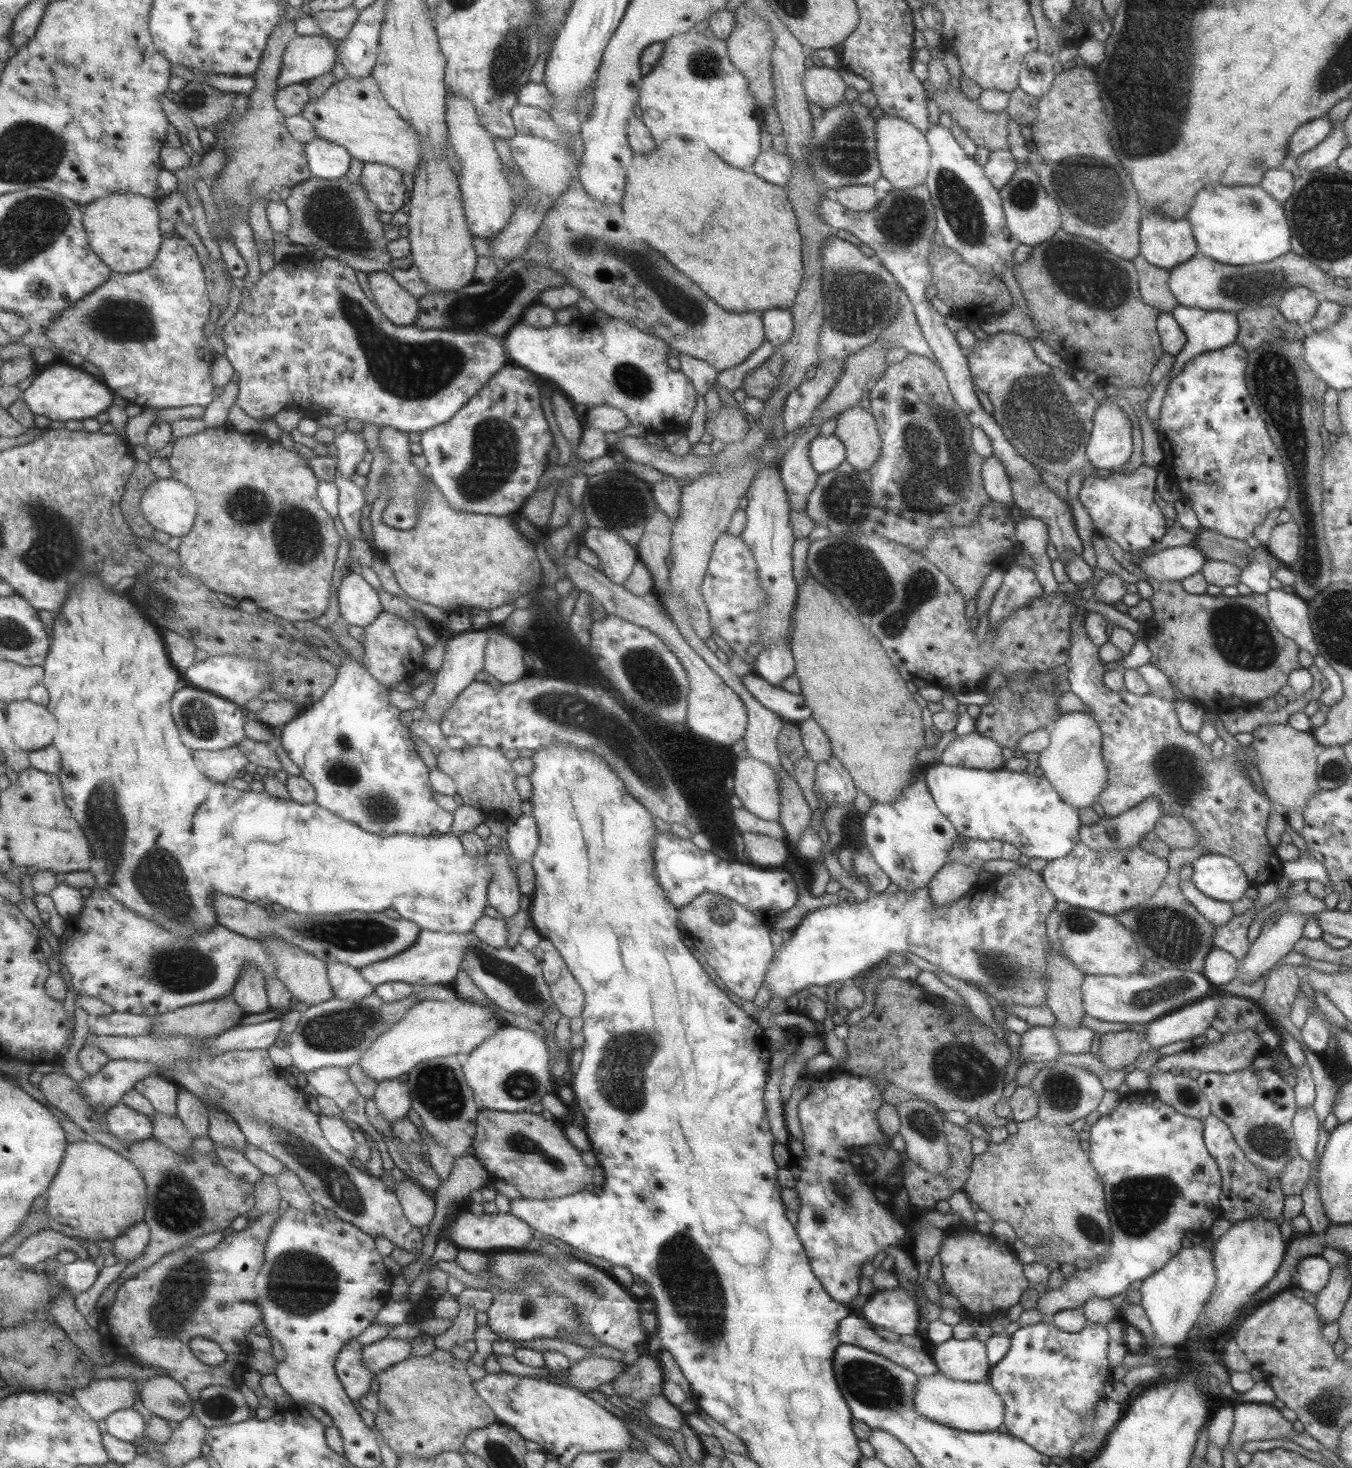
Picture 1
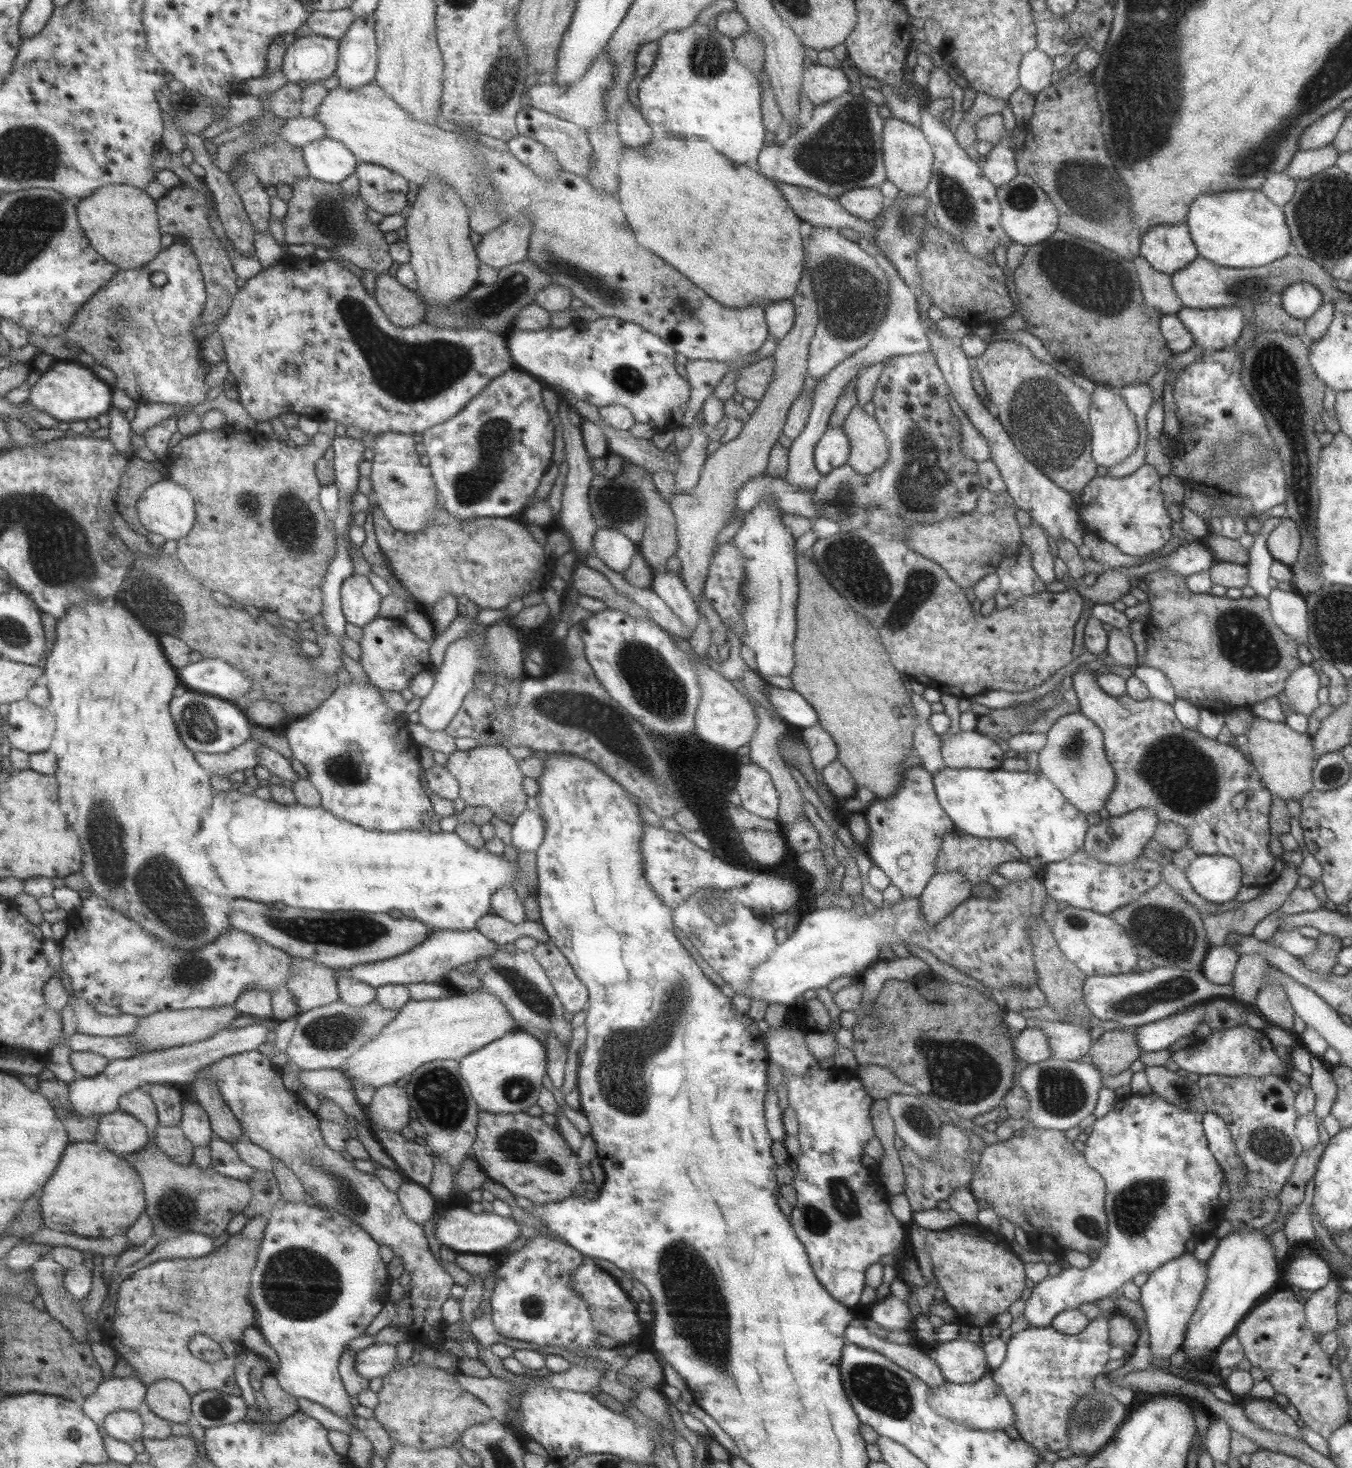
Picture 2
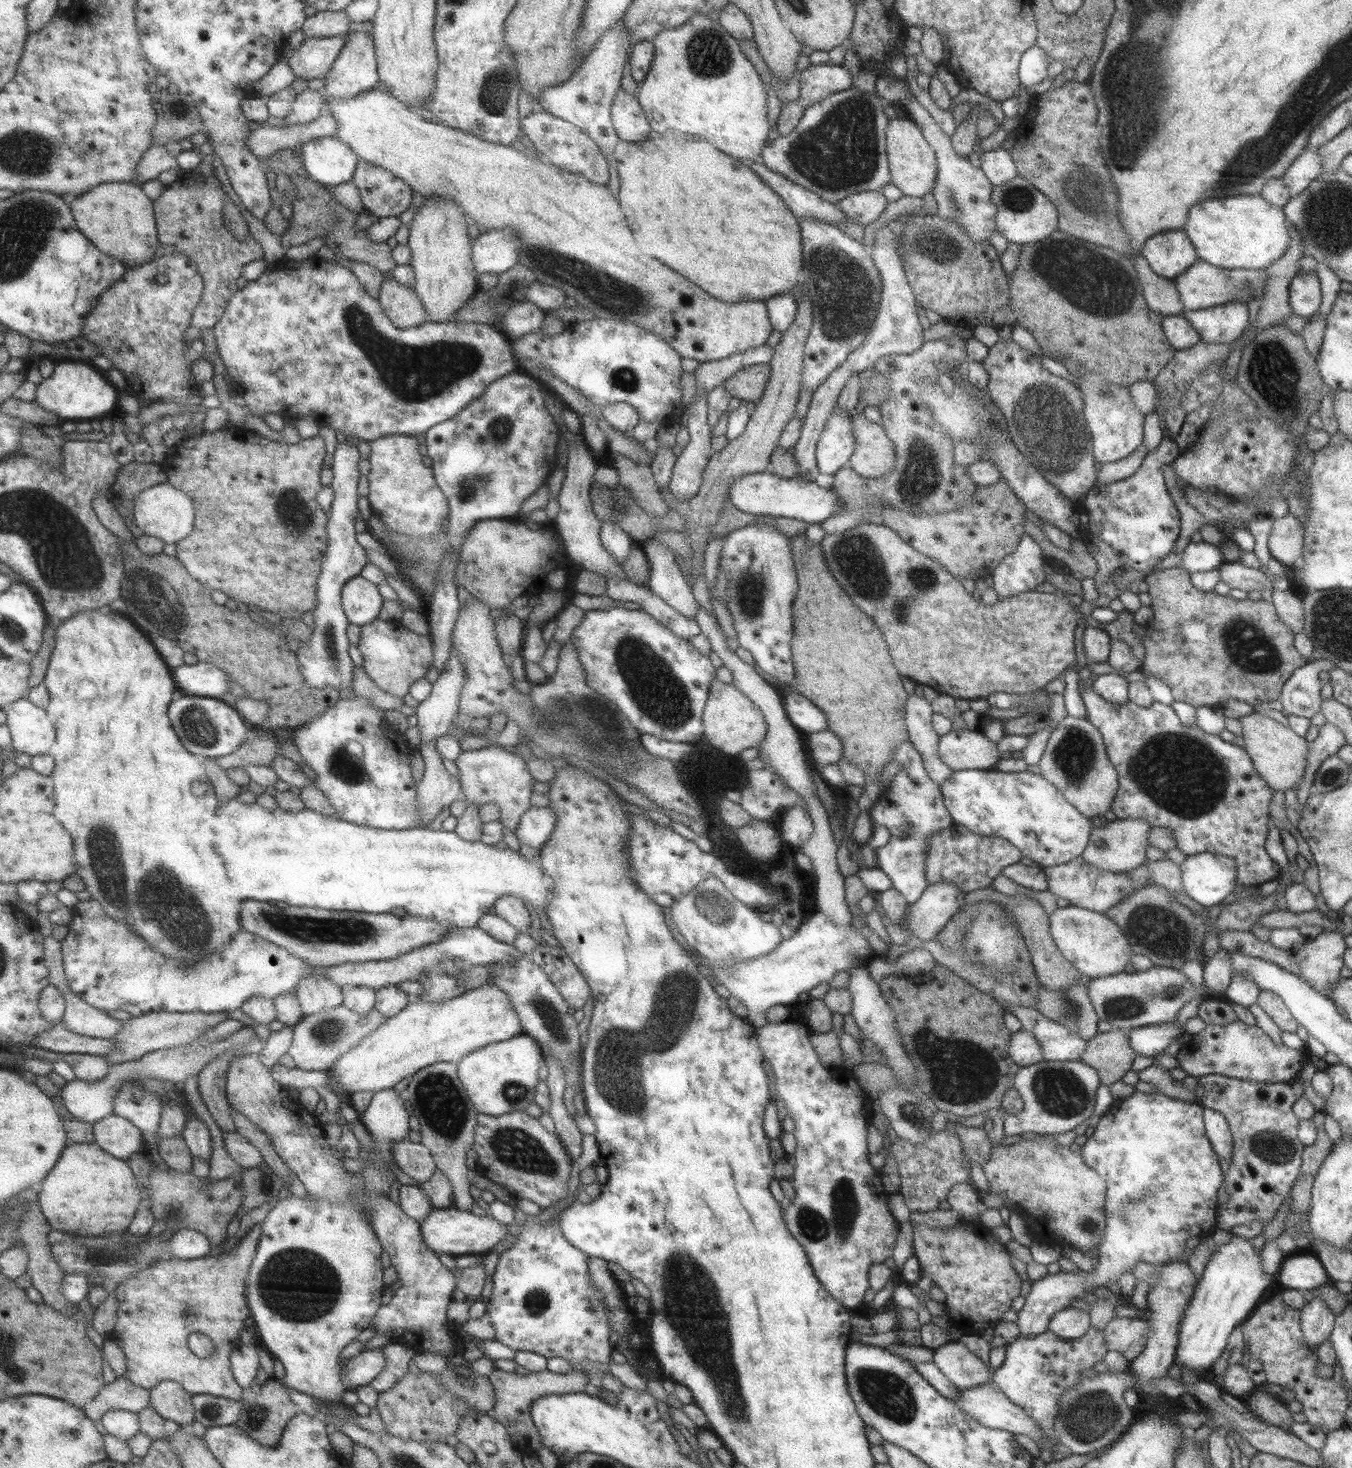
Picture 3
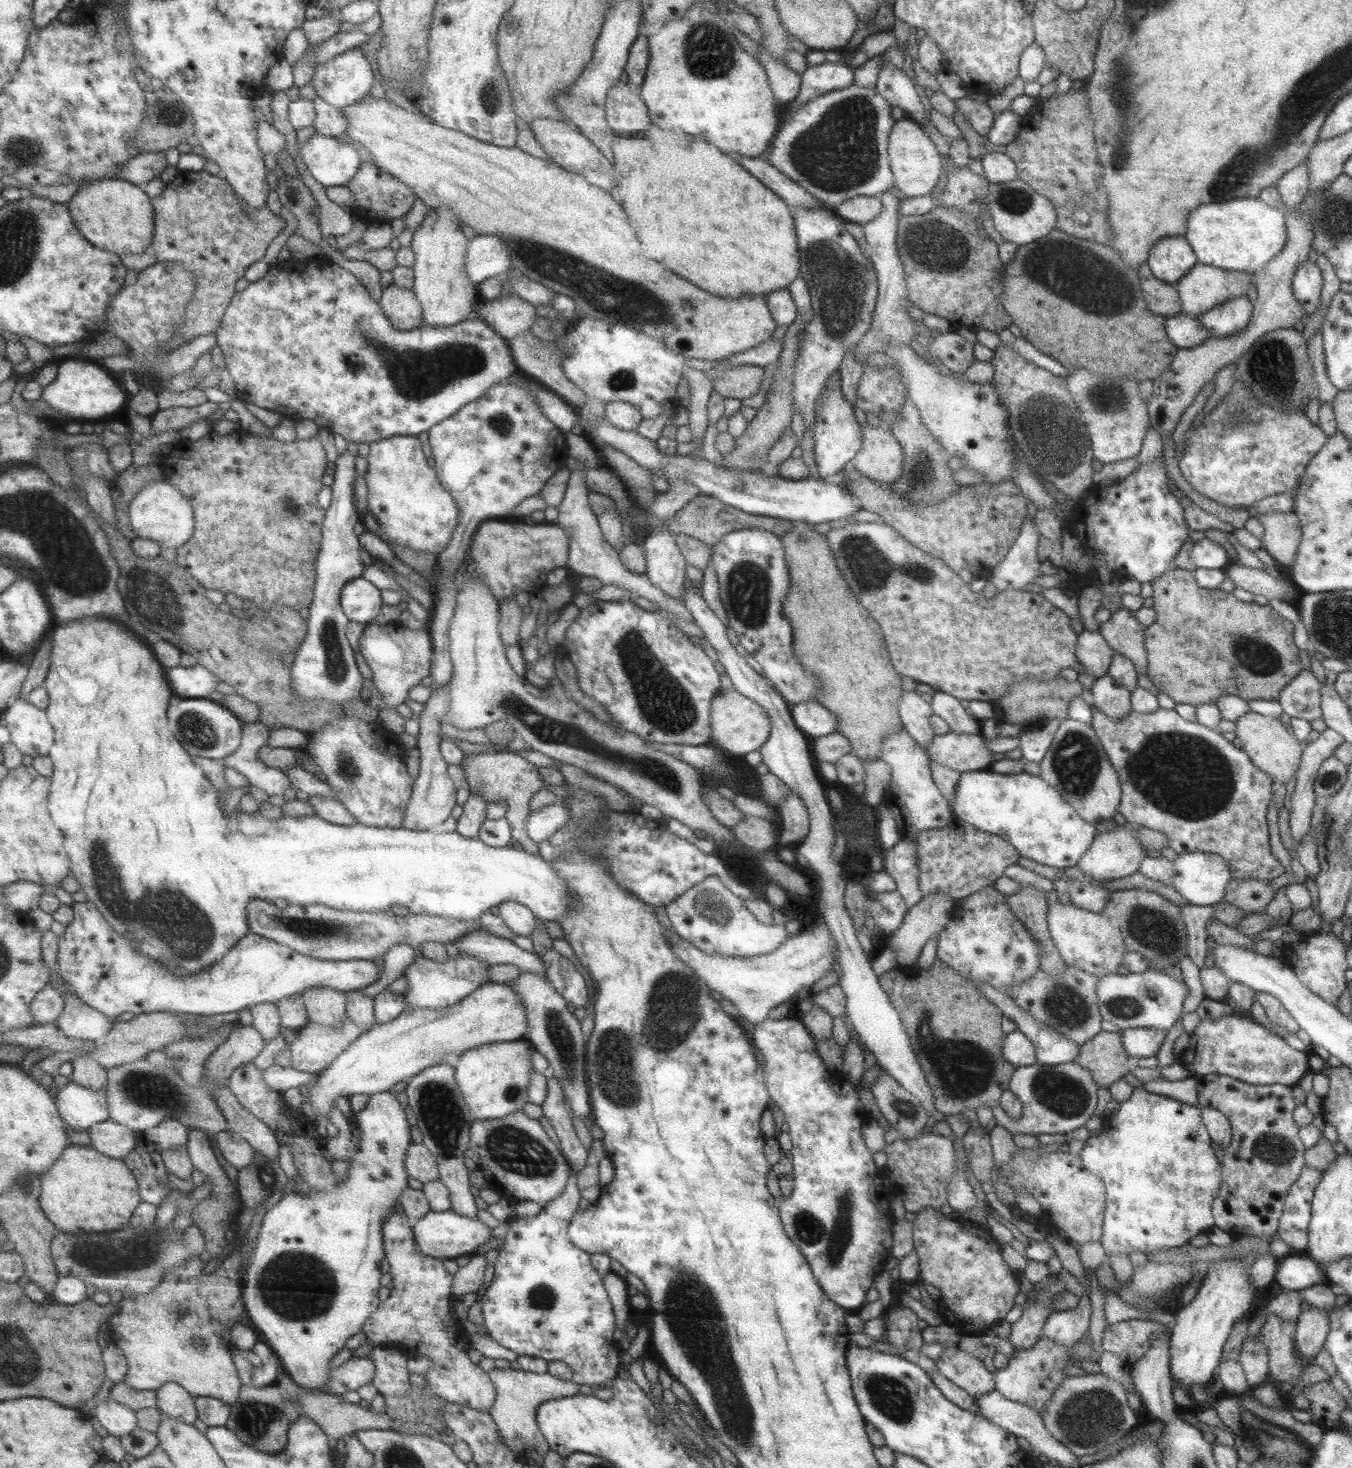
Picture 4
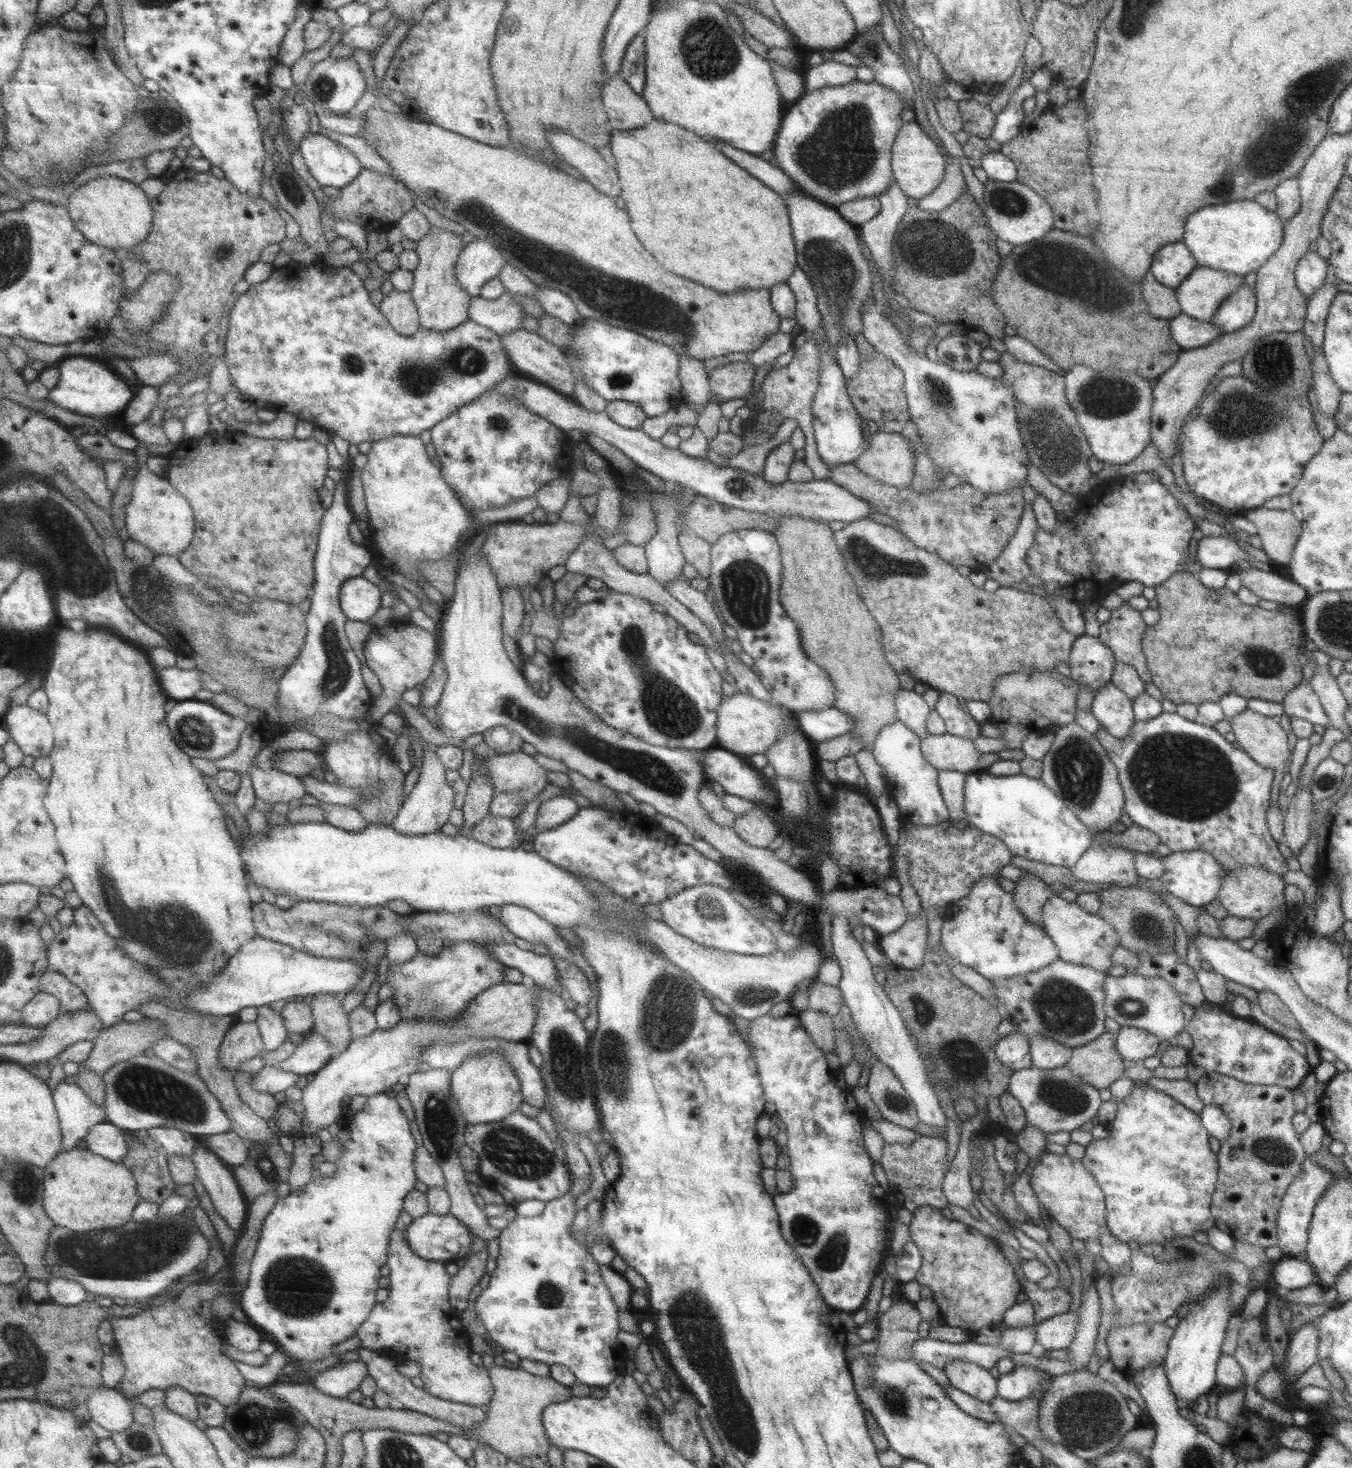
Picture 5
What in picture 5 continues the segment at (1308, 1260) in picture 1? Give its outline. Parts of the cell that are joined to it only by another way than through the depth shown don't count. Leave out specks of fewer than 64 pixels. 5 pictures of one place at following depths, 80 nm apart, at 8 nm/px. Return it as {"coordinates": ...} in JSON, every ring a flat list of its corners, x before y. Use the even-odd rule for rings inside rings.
{"coordinates":[[1289,1256,1273,1263,1273,1278,1282,1292,1318,1283,1312,1266,1306,1260]]}

